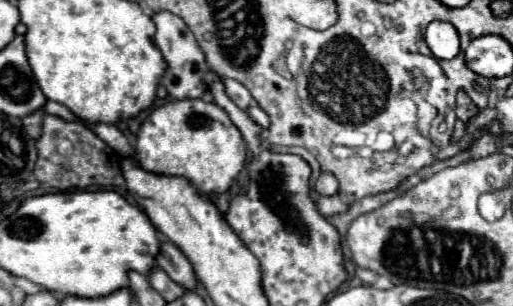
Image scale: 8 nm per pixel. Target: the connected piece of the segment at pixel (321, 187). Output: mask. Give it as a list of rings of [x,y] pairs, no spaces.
[[[323,172],[317,182],[315,182],[315,190],[321,194],[321,196],[333,196],[337,192],[337,186],[335,186],[335,176],[333,174],[327,174]]]

